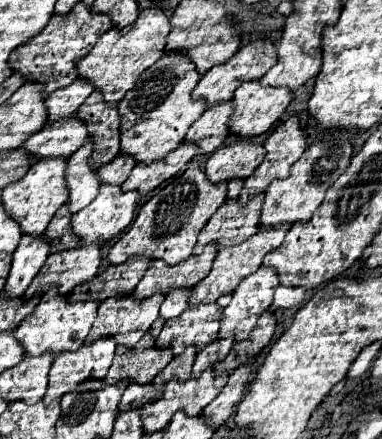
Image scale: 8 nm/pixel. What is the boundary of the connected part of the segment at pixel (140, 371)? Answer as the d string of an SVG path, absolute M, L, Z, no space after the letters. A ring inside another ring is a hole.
M146 332L142 342L138 342L138 348L116 348L114 364L110 366L104 382L118 384L122 380L130 380L134 384L150 384L172 358L174 356L170 356L170 350L158 350L150 338L150 332Z

